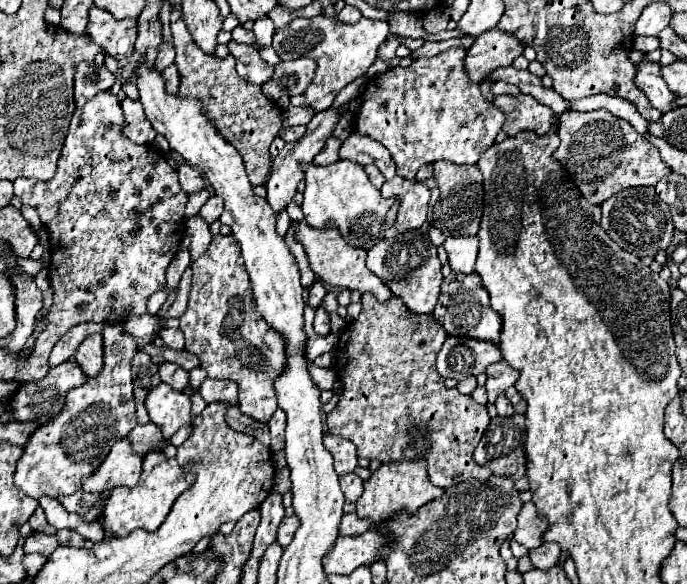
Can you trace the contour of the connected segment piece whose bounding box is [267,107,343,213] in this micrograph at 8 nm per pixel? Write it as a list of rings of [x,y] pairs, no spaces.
[[[331,107],[331,109],[327,109],[327,111],[317,113],[317,115],[309,121],[305,135],[303,135],[301,139],[293,141],[293,143],[285,145],[285,149],[277,155],[277,159],[273,161],[273,175],[271,175],[269,183],[267,183],[269,205],[273,207],[275,213],[279,213],[279,209],[285,207],[285,205],[293,199],[293,195],[295,195],[295,191],[297,191],[297,183],[303,179],[301,165],[303,165],[303,163],[311,163],[311,161],[315,159],[315,155],[325,147],[325,141],[333,135],[333,129],[337,127],[341,115],[343,115],[343,113],[341,113],[341,107],[339,107],[339,109],[333,109],[333,107]]]

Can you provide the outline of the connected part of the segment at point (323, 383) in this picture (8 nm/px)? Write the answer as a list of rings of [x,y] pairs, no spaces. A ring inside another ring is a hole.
[[[311,357],[311,365],[309,365],[309,375],[313,379],[313,383],[317,383],[317,389],[319,391],[325,391],[325,389],[333,389],[333,383],[337,379],[335,371],[333,369],[321,369],[313,363],[313,357]]]

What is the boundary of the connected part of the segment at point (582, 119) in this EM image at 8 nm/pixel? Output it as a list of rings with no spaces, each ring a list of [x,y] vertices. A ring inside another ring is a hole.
[[[565,111],[561,115],[559,137],[561,145],[553,157],[569,169],[569,175],[583,197],[597,205],[625,187],[657,185],[659,179],[671,173],[671,169],[661,161],[659,149],[639,135],[627,121],[613,117],[609,111]]]

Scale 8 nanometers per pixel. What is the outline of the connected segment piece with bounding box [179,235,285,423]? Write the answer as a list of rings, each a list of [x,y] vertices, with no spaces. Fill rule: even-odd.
[[[215,235],[209,249],[191,263],[191,269],[193,287],[189,293],[189,307],[183,313],[179,327],[185,335],[185,349],[199,357],[201,367],[209,373],[209,377],[231,379],[239,385],[239,409],[243,415],[249,415],[257,423],[267,423],[277,409],[273,379],[277,379],[277,371],[285,367],[285,347],[281,347],[277,333],[269,331],[261,315],[253,311],[253,295],[249,295],[249,275],[245,275],[245,265],[237,241],[231,235]]]

